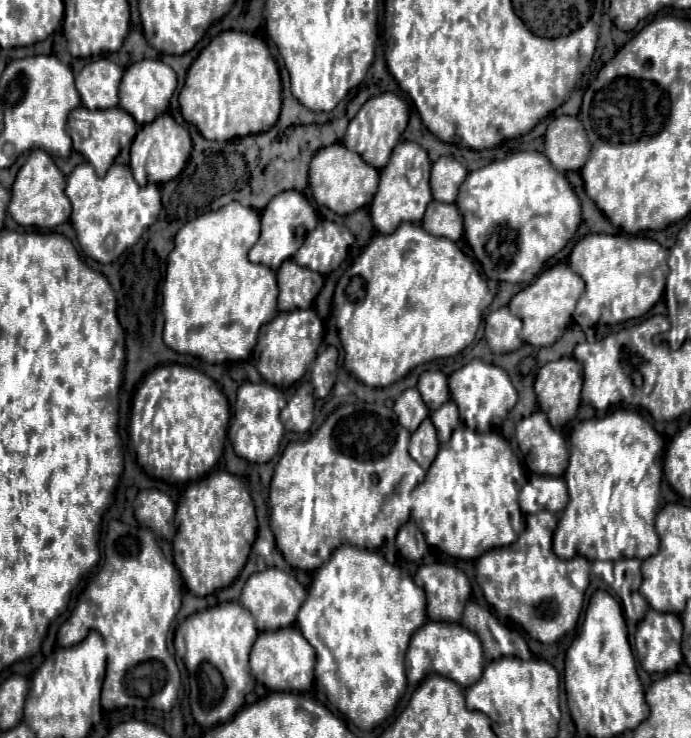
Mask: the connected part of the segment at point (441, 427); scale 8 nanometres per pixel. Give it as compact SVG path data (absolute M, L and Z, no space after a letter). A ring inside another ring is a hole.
M450 400L450 402L442 404L438 410L434 410L434 412L430 414L430 420L432 420L434 426L436 426L440 444L446 444L450 439L454 428L460 424L458 406Z

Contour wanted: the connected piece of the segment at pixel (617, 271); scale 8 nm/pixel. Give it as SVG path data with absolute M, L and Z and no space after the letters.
M626 234L584 236L570 254L570 268L586 282L586 290L576 304L576 322L584 328L584 324L618 324L644 316L664 294L667 260L668 250L650 238Z

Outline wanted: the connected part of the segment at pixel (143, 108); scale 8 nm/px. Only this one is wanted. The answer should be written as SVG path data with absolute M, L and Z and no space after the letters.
M146 58L146 60L134 62L132 66L126 68L122 84L120 84L120 92L118 92L118 96L120 96L118 106L122 110L126 110L128 114L132 114L138 124L146 124L146 122L152 122L154 118L158 118L158 114L164 114L168 110L174 90L176 90L176 72L160 60Z

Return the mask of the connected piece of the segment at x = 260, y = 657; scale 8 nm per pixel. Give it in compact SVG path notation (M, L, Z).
M280 628L260 632L252 652L250 652L250 668L258 682L278 692L306 692L312 688L314 680L314 662L316 652L308 644L308 640L300 634L298 628Z

